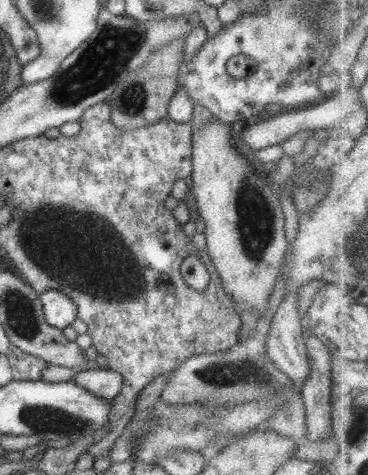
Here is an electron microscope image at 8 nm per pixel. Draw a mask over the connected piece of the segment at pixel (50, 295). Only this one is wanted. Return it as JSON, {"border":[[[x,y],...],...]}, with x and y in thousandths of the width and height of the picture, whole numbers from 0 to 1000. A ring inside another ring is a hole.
{"border":[[[128,608],[106,619],[114,632],[122,674],[158,693],[196,684],[209,669],[209,642],[193,625],[149,608]]]}

